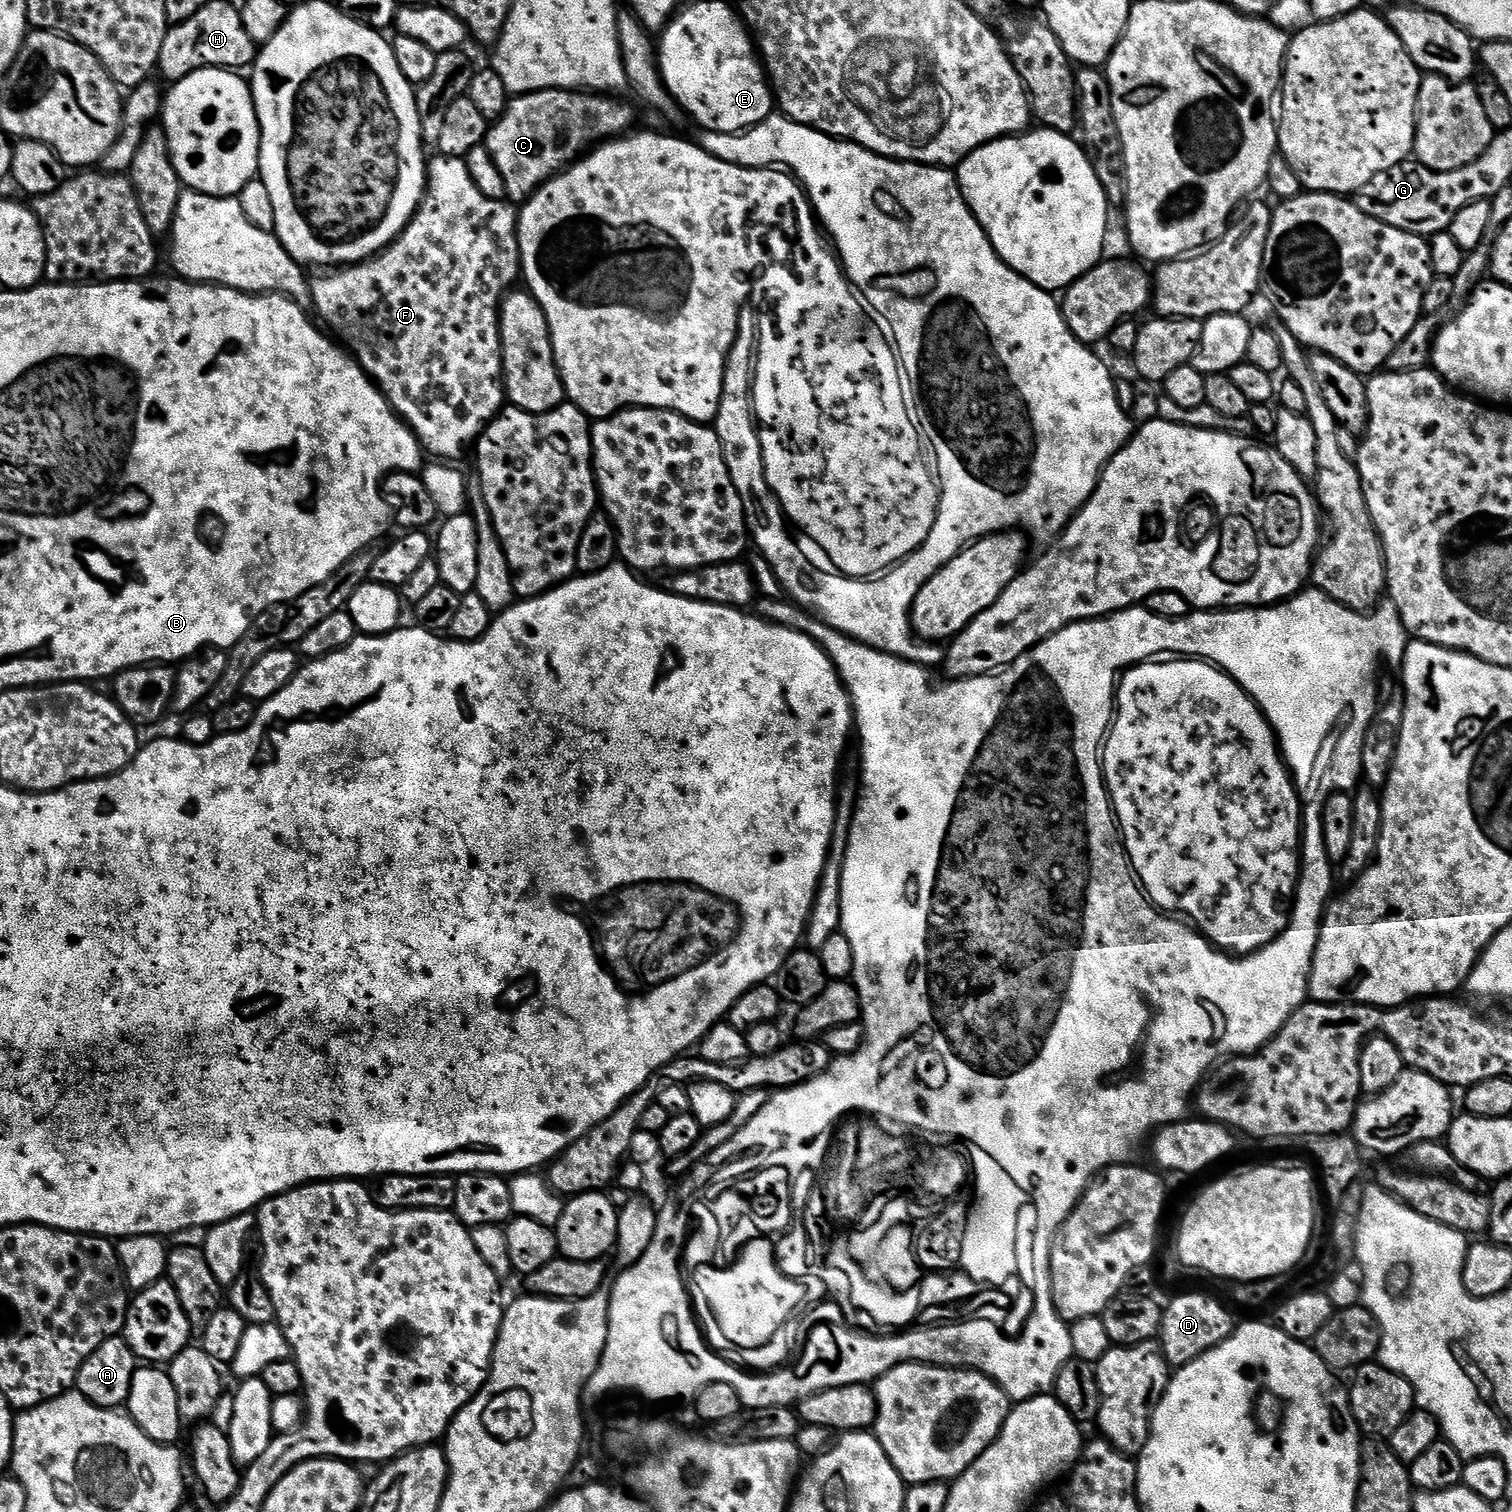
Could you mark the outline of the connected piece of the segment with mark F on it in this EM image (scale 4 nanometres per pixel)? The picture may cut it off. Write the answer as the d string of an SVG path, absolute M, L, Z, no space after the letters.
M433 155L427 161L428 187L424 189L424 200L419 210L412 215L412 221L402 230L402 234L393 243L389 244L383 252L371 256L369 260L362 260L358 264L345 264L333 267L331 270L321 271L320 276L312 276L312 308L315 315L324 319L323 327L362 366L362 370L374 383L380 387L380 393L390 402L390 406L419 442L421 449L428 452L429 457L439 458L444 462L456 462L456 459L464 451L471 449L476 441L484 433L484 427L495 420L501 408L506 404L504 391L504 363L502 362L502 338L500 337L500 305L505 296L513 291L515 280L519 281L522 276L520 266L520 239L516 233L518 212L507 199L495 200L486 198L478 186L474 186L474 178L470 178L467 159L459 156Z

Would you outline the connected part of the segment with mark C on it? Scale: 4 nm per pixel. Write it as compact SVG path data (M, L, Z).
M547 88L509 99L508 109L489 127L486 137L490 158L506 182L507 199L513 205L523 205L540 185L559 176L593 146L623 137L633 127L632 108L620 99L624 98L567 88Z

